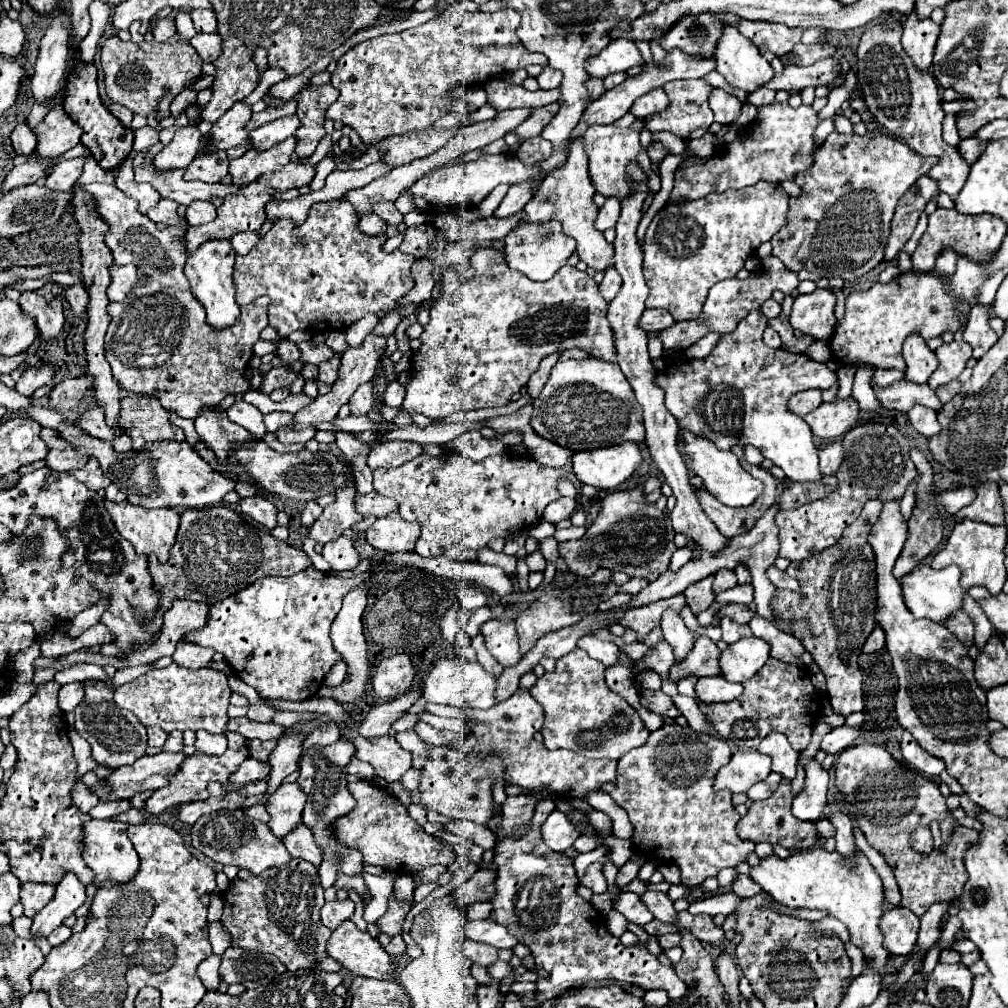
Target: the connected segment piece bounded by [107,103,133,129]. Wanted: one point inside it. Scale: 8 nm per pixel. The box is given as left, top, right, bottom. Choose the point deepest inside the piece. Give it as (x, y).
(122, 113)

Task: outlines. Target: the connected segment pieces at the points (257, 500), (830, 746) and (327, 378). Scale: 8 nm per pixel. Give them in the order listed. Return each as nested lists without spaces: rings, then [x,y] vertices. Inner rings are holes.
[[[255,495],[255,497],[243,499],[243,501],[239,501],[239,507],[241,507],[241,511],[251,515],[257,523],[265,525],[267,529],[273,529],[277,525],[277,521],[275,521],[277,507],[269,499],[265,499],[265,497]]]
[[[841,725],[837,729],[831,729],[823,741],[821,741],[821,749],[827,753],[827,755],[839,755],[843,749],[851,747],[855,743],[855,739],[859,737],[859,731],[861,729],[851,729],[847,725]]]
[[[335,355],[331,361],[327,361],[327,363],[321,363],[321,365],[319,365],[319,377],[317,377],[317,379],[319,379],[321,383],[333,385],[333,383],[337,381],[339,367],[341,367],[341,363],[339,363],[339,357]]]

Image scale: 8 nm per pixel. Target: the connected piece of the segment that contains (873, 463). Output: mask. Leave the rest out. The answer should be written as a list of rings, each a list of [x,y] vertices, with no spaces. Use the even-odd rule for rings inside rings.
[[[863,423],[853,427],[843,437],[845,459],[837,471],[837,489],[817,501],[805,503],[793,511],[779,511],[775,523],[779,527],[779,557],[801,561],[809,555],[821,553],[841,539],[843,529],[853,523],[865,501],[869,499],[901,499],[905,487],[915,479],[917,467],[909,457],[909,439],[893,427],[883,423]]]

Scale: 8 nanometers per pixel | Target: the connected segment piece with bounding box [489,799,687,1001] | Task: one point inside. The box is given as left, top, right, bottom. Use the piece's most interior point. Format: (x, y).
(536, 899)

